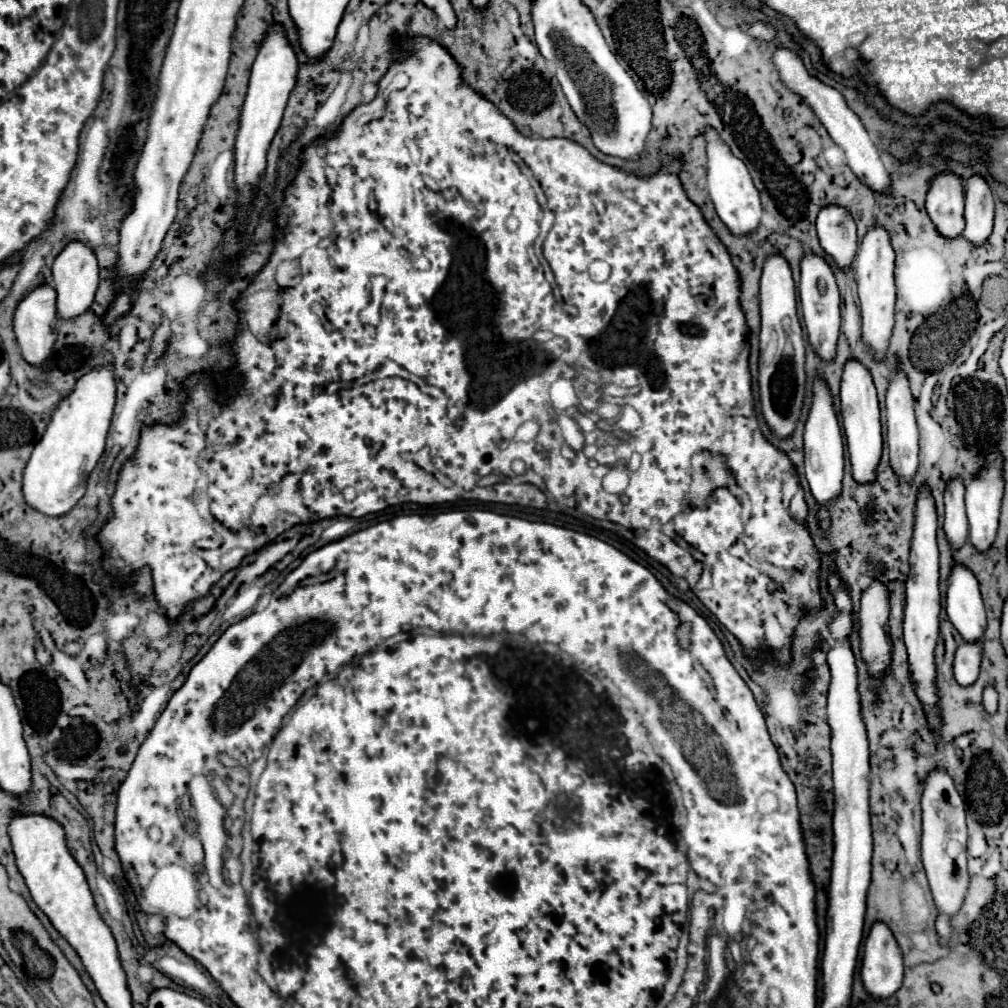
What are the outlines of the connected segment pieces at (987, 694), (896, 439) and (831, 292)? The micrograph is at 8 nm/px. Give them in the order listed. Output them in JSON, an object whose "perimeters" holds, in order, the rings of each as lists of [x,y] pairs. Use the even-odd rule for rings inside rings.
{"perimeters":[[[[986,688],[984,690],[984,708],[986,708],[986,712],[990,712],[990,714],[994,714],[996,712],[996,708],[998,708],[998,694],[996,694],[996,690],[994,688]]],[[[896,372],[890,378],[888,394],[886,394],[886,412],[888,412],[888,448],[890,448],[890,466],[900,478],[902,486],[910,486],[916,470],[918,470],[918,428],[914,418],[914,404],[908,386],[908,378],[904,372]]],[[[806,254],[802,260],[802,278],[800,278],[800,302],[802,316],[808,330],[808,344],[822,362],[832,362],[836,356],[836,340],[840,328],[840,294],[834,280],[834,274],[824,258]]]]}

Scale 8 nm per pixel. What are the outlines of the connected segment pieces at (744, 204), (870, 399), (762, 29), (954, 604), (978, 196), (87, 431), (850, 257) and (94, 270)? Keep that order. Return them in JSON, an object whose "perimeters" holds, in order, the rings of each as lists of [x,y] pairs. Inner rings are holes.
{"perimeters":[[[[708,128],[706,140],[708,140],[708,190],[710,190],[710,198],[714,202],[718,218],[726,224],[726,228],[734,236],[756,232],[756,228],[760,226],[762,206],[760,206],[758,190],[754,188],[744,162],[732,156],[730,148],[720,140],[716,130]]],[[[856,360],[846,362],[840,386],[840,402],[842,402],[842,424],[844,436],[850,452],[852,476],[858,484],[870,484],[876,480],[880,456],[882,456],[882,430],[880,430],[880,410],[876,388],[870,378],[870,372]]],[[[752,24],[750,26],[750,34],[754,38],[760,38],[760,40],[766,40],[766,42],[772,42],[774,40],[774,30],[766,24]]],[[[954,566],[946,594],[946,612],[964,642],[976,644],[986,630],[986,612],[980,596],[978,582],[964,566]]],[[[972,176],[966,182],[966,230],[964,238],[974,246],[982,246],[990,234],[994,224],[994,196],[984,178]]],[[[108,364],[82,376],[72,394],[58,404],[42,440],[36,444],[24,468],[22,492],[30,508],[46,516],[58,518],[68,514],[78,504],[78,500],[86,492],[86,478],[104,452],[114,396],[116,384],[112,366]]],[[[840,206],[822,208],[816,220],[816,230],[824,252],[838,264],[840,270],[848,272],[858,252],[856,224],[850,212]]],[[[70,242],[56,256],[54,266],[52,266],[52,278],[54,278],[54,290],[58,292],[58,300],[56,300],[58,318],[72,320],[72,318],[80,316],[94,302],[94,294],[96,294],[96,288],[98,288],[98,282],[100,282],[98,262],[96,262],[94,252],[88,246],[84,246],[82,242]]]]}

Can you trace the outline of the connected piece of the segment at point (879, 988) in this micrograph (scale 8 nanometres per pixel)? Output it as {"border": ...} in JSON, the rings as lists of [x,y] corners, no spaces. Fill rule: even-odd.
{"border":[[[876,922],[866,938],[860,978],[866,992],[876,1000],[890,998],[902,986],[902,952],[888,926],[882,922]]]}

